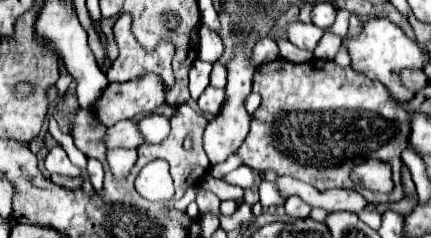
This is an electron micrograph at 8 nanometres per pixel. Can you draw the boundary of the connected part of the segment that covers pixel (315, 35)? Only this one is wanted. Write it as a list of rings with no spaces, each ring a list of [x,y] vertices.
[[[288,22],[286,24],[286,36],[288,40],[302,48],[302,50],[314,50],[320,36],[322,36],[322,30],[316,28],[314,24],[302,24],[302,22]]]

